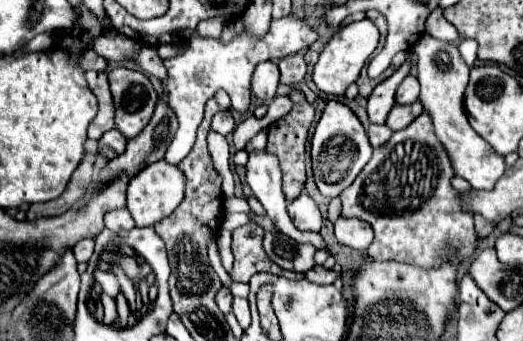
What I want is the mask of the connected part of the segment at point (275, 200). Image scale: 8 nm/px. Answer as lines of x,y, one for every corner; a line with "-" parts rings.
267,151
249,153
249,161
247,161
245,169
247,169
247,183
249,183
251,191
253,191
253,195
261,201
261,205
265,207
265,211
267,211
267,215
269,215
269,219
273,221
273,225
275,225
277,231
289,235
291,239
295,239
295,241
299,241
299,243
311,243
311,245
315,245
317,249
323,249
323,251
327,251
329,255
333,255
331,249
329,249
329,245
327,245
325,239
321,237
321,233
317,233
317,231
299,231
299,229
291,223
291,217
287,215
287,199
285,199
285,195
283,195
283,191
281,191
281,169
279,169
279,161
277,161
275,155
271,155
271,153
267,153

